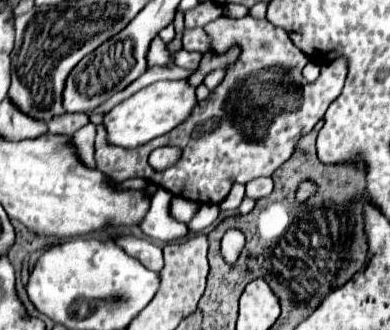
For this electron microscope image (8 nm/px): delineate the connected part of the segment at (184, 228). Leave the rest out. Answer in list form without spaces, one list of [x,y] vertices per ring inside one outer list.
[[[157,188],[157,192],[151,198],[151,208],[141,222],[143,234],[149,234],[151,238],[158,238],[158,240],[166,243],[189,234],[189,226],[177,222],[169,214],[171,200],[173,200],[171,192],[167,192],[163,188]]]

